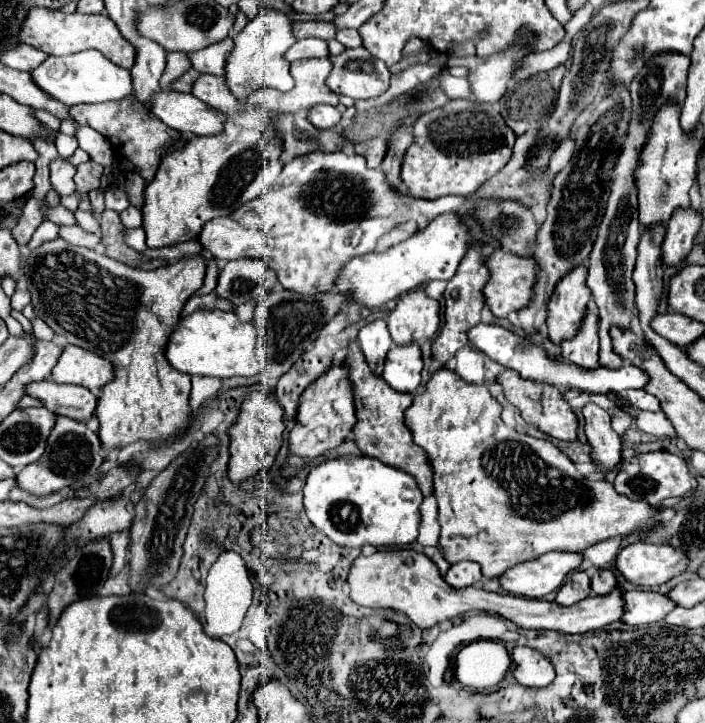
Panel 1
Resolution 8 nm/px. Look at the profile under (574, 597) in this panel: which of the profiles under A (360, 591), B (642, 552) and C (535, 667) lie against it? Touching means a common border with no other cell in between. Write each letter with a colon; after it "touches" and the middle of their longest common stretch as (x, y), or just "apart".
A: touches (572, 604)
B: apart
C: apart

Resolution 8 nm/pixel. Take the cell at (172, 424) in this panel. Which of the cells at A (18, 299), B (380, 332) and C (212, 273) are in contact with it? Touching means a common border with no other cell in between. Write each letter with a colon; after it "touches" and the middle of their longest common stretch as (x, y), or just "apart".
A: touches (28, 292)
B: apart
C: touches (203, 278)

